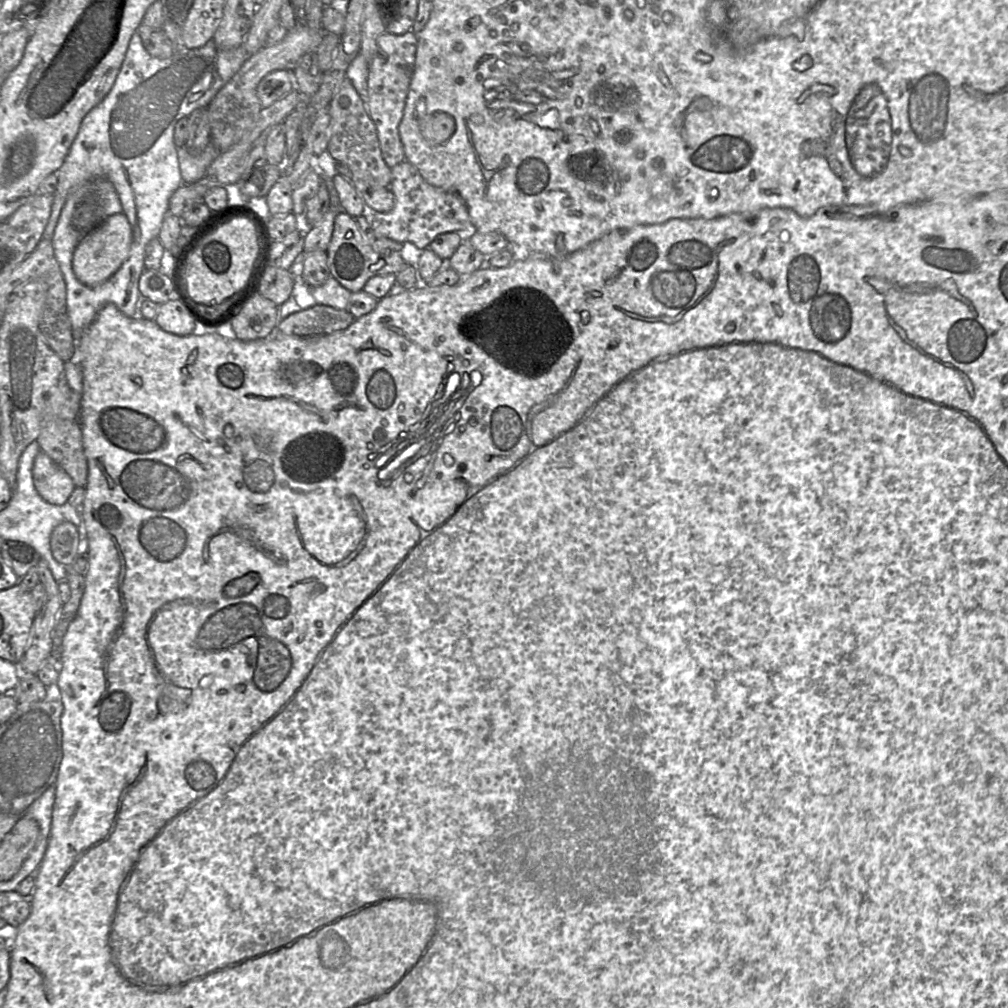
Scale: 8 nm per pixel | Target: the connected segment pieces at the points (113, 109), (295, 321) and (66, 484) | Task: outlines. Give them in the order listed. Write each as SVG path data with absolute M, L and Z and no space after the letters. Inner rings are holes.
M138 30L133 34L112 89L84 117L69 153L57 172L58 185L53 195L54 201L49 221L55 222L52 244L66 283L67 311L76 342L107 304L116 305L128 317L141 317L142 296L139 291L139 280L146 270L146 247L152 239L159 236L164 218L169 212L172 195L182 184L192 184L202 179L211 163L220 154L212 144L212 137L211 144L199 154L190 153L186 147L177 148L174 142L175 126L180 119L189 117L196 109L207 107L250 56L242 45L234 49L220 49L213 40L210 40L200 48L179 48L174 51L171 58L159 59L147 52ZM95 180L108 180L113 184L120 198L123 214L126 215L132 227L133 240L129 255L119 270L104 283L89 287L81 283L73 271L73 256L81 236L74 228L72 218L75 208L89 193L89 187Z
M316 304L290 314L277 324L279 336L298 338L318 337L349 327L355 318L348 310Z
M43 451L34 459L32 476L37 492L50 504L67 503L76 487L69 474Z

